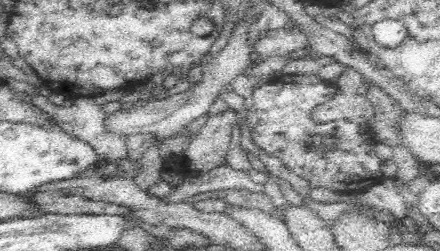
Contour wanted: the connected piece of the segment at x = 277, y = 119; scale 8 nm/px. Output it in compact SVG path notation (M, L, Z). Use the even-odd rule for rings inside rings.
M318 73L284 75L258 87L253 92L253 107L258 117L254 141L258 139L255 143L258 147L262 147L268 155L278 157L305 180L310 189L323 187L346 194L367 192L386 179L382 173L382 159L372 150L378 140L371 135L370 125L348 120L320 124L312 118L313 110L318 105L331 101L338 93L338 87L324 81ZM270 137L276 141L282 139L282 153L278 153L278 149L272 149L270 153ZM324 137L331 138L333 143L323 147L313 145L315 138Z

